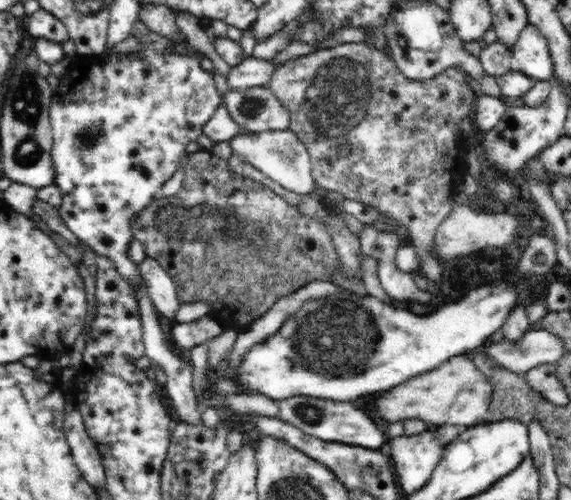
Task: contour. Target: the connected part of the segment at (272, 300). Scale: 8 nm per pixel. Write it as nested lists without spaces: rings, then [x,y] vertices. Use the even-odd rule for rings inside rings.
[[[199,150],[189,155],[185,166],[185,178],[180,190],[171,197],[159,196],[150,206],[146,206],[142,212],[136,214],[132,220],[132,236],[139,240],[147,256],[156,259],[160,266],[168,272],[168,275],[174,279],[173,284],[177,290],[179,302],[192,303],[200,300],[210,302],[210,316],[214,318],[221,326],[229,327],[234,324],[238,328],[248,328],[256,320],[259,320],[266,312],[277,302],[278,299],[290,295],[302,288],[307,283],[314,281],[330,281],[333,278],[334,270],[341,264],[339,256],[332,242],[332,233],[330,225],[326,224],[325,218],[310,219],[308,215],[302,213],[299,208],[285,201],[284,197],[276,195],[269,186],[257,183],[249,178],[242,178],[233,174],[229,168],[226,168],[225,159],[219,157],[214,152]],[[290,270],[302,270],[303,276],[293,276],[289,274]]]

